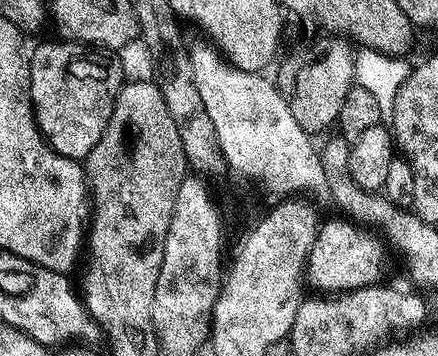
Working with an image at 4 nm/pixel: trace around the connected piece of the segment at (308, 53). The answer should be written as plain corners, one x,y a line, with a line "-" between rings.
344,36
324,37
328,38
310,43
305,50
294,51
284,63
279,63
280,71
274,74
275,85
290,108
290,116
298,120
309,136
317,136
327,126
335,127
339,123
346,92
350,92
356,81
357,51
353,43

